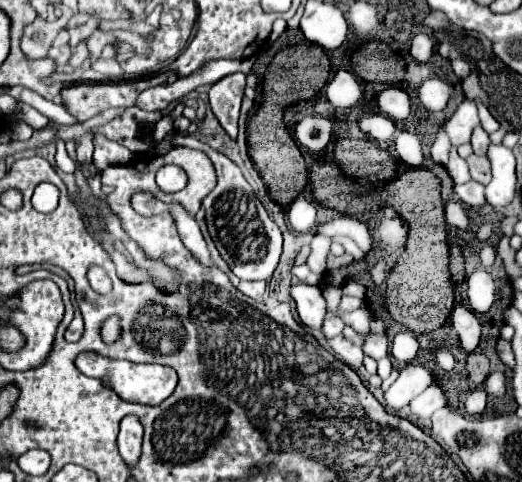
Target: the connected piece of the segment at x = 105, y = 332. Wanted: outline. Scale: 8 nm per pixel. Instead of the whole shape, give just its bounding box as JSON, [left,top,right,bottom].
[102,317,120,341]

